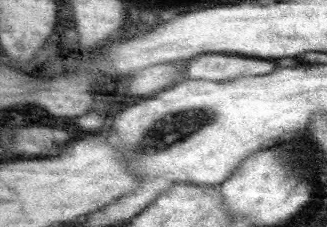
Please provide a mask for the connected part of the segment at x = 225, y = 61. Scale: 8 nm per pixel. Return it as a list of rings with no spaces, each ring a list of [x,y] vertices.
[[[207,53],[199,59],[191,59],[187,67],[189,79],[209,81],[229,81],[232,79],[262,76],[275,71],[275,63],[245,57],[245,55],[227,55],[227,53]]]

